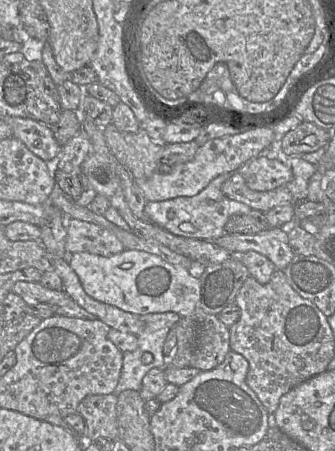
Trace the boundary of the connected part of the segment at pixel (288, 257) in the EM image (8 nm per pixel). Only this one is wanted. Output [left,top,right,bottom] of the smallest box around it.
[215,228,295,270]

